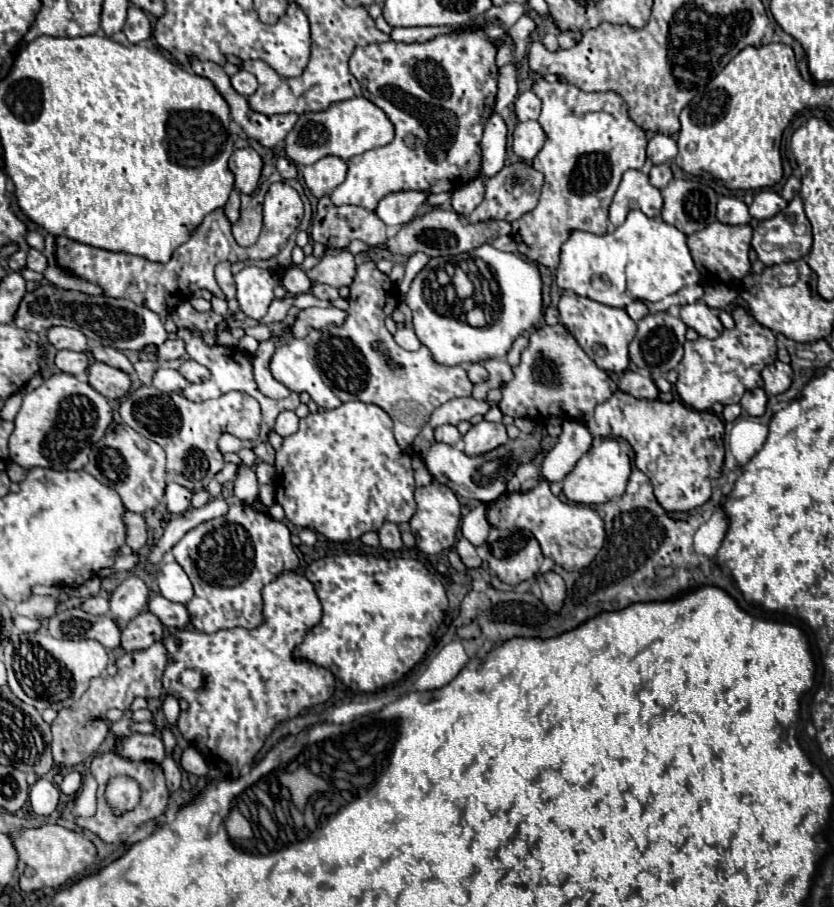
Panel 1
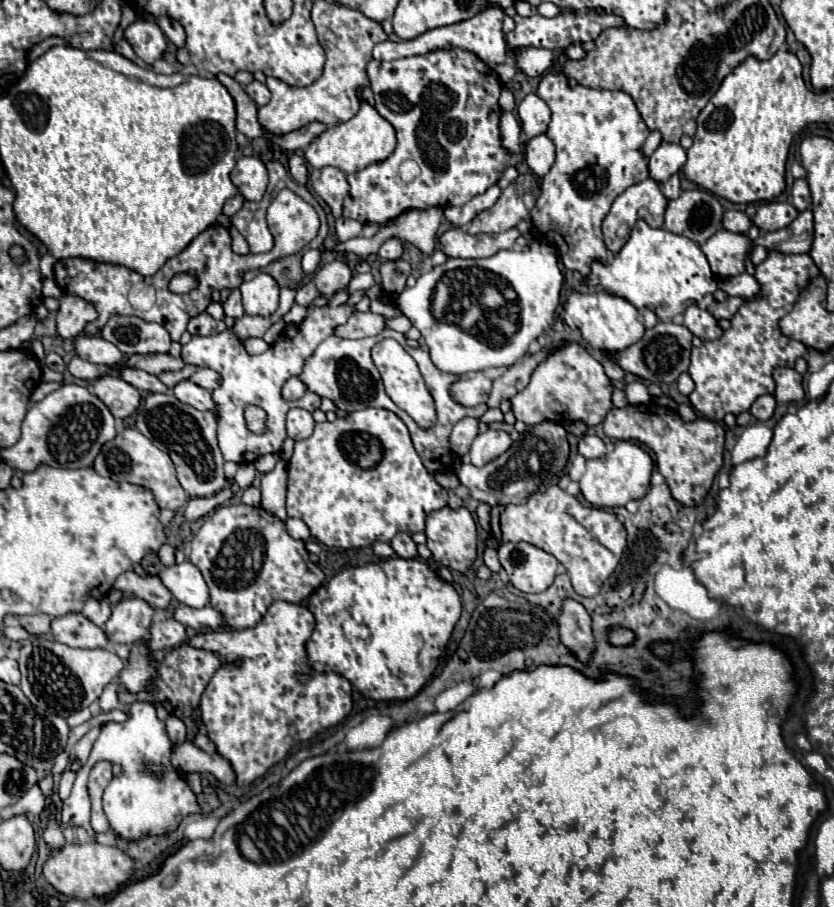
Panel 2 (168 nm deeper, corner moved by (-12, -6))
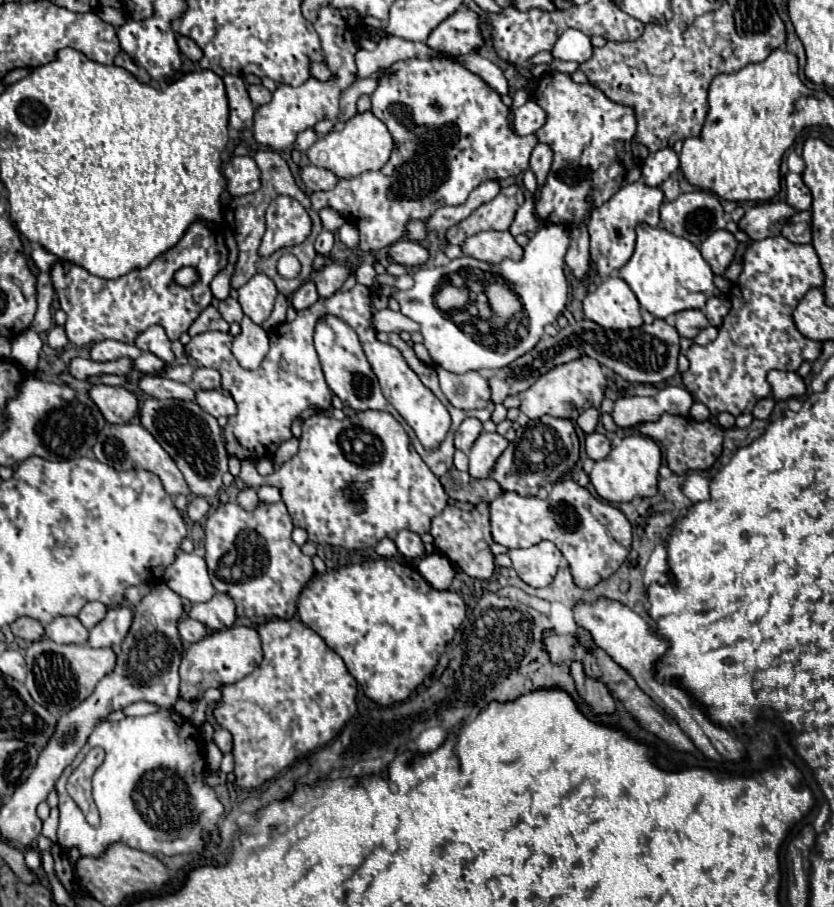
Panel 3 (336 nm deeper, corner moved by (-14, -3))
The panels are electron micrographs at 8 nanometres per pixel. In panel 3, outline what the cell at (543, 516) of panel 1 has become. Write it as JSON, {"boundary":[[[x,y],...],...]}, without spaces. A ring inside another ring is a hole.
{"boundary":[[[573,478],[555,482],[545,500],[503,492],[489,504],[489,510],[491,536],[497,544],[505,548],[527,548],[541,540],[553,542],[567,558],[571,574],[581,588],[593,588],[601,580],[609,578],[631,550],[631,524],[625,514],[611,504],[597,500]]]}

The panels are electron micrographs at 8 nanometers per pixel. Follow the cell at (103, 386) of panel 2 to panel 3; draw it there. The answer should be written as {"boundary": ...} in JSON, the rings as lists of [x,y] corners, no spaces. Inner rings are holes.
{"boundary":[[[97,384],[89,390],[89,398],[109,424],[127,424],[137,412],[137,398],[123,386]]]}

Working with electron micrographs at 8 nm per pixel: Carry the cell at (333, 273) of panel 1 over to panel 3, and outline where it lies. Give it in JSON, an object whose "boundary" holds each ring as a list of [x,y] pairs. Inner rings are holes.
{"boundary":[[[333,262],[327,268],[323,268],[319,272],[313,272],[311,280],[317,286],[319,298],[327,298],[327,296],[333,296],[343,286],[347,276],[349,276],[349,268],[345,268],[343,264]]]}

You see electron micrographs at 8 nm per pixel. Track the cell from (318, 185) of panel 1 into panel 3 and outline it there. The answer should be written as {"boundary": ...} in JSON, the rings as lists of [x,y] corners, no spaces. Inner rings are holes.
{"boundary":[[[305,166],[301,168],[301,180],[307,186],[307,190],[315,192],[315,190],[331,190],[337,184],[337,176],[325,168],[317,168],[317,166]]]}

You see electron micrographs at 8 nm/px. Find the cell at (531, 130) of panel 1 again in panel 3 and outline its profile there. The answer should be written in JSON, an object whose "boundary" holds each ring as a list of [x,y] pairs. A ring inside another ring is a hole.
{"boundary":[[[537,144],[535,146],[535,150],[533,150],[533,154],[531,154],[531,166],[529,166],[529,170],[535,174],[535,178],[537,178],[537,184],[539,184],[539,188],[545,184],[545,180],[547,180],[547,174],[549,174],[549,168],[551,168],[551,160],[553,160],[553,152],[551,152],[551,148],[547,146],[547,144]]]}

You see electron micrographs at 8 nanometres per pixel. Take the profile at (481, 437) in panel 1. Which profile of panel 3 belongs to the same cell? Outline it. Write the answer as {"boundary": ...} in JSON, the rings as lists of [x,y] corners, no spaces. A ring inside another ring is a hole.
{"boundary":[[[483,432],[469,452],[469,474],[475,478],[491,476],[495,460],[503,454],[507,444],[509,442],[497,432]]]}

